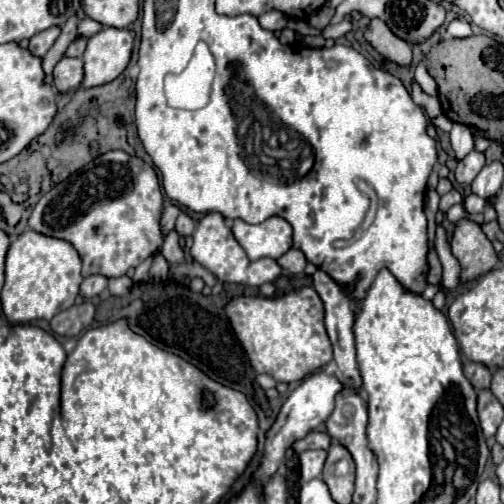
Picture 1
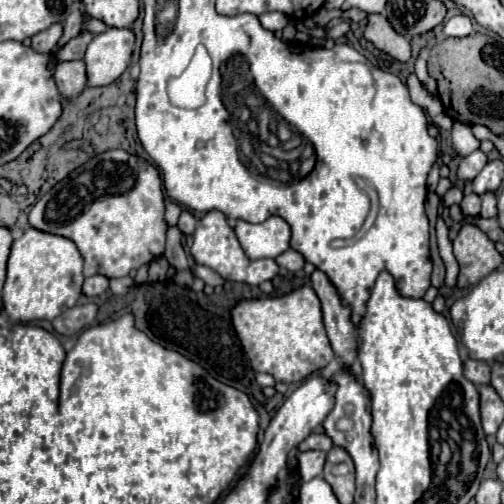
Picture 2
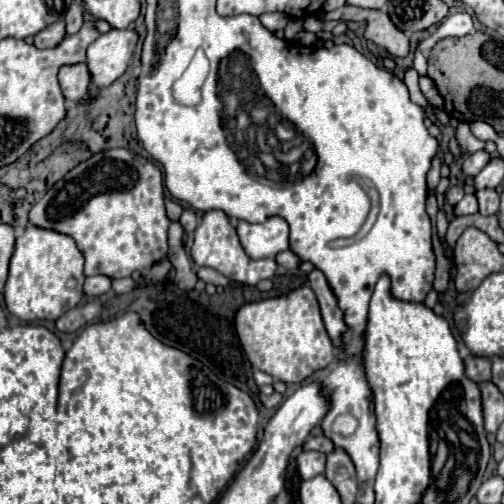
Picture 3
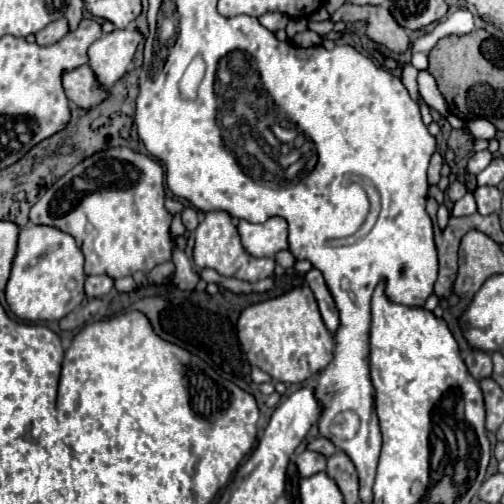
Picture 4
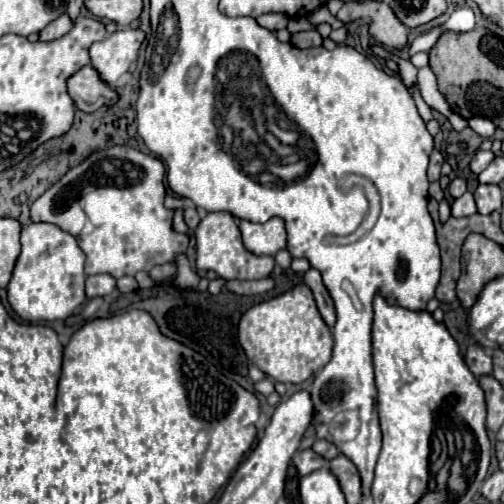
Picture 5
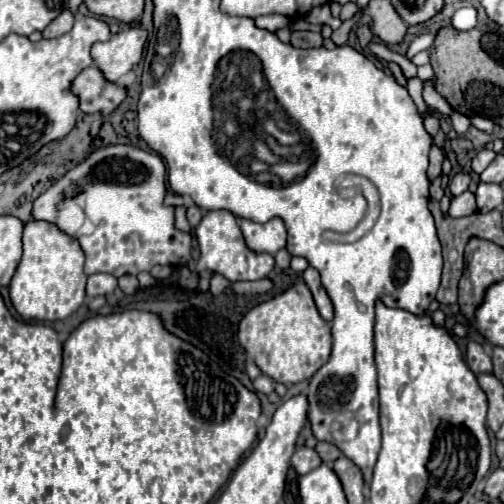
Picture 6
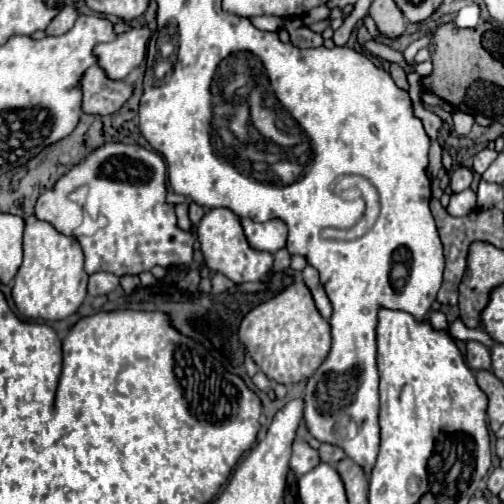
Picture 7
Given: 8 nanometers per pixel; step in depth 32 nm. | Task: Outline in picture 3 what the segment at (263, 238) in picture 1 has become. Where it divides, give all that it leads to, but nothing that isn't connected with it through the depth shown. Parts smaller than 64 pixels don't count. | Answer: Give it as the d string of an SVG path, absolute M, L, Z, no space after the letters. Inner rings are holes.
M272 216L262 224L240 220L236 232L250 258L274 258L278 252L288 250L288 222L280 216Z

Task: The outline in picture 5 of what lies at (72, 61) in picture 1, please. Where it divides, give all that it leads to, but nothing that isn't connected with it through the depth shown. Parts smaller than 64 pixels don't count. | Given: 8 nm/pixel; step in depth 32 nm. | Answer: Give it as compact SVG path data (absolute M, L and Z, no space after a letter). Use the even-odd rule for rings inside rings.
M84 66L68 80L68 92L82 112L96 112L98 108L114 106L120 100L118 90L104 82L92 66Z

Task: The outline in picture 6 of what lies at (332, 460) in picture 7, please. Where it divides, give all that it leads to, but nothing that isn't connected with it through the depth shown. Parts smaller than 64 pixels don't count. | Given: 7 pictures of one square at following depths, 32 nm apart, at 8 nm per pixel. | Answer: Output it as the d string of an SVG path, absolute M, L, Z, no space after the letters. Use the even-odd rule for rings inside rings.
M318 442L316 452L320 454L320 458L322 458L322 462L324 462L324 464L334 464L334 462L342 456L340 448L338 448L338 446L334 446L334 444L328 444L328 442Z

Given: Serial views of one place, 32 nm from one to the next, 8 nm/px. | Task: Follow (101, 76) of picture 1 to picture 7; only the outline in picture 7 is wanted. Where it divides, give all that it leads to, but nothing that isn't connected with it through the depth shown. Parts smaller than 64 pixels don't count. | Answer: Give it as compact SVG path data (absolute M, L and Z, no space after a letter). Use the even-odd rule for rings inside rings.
M134 26L132 30L116 36L112 42L98 44L94 48L94 54L98 56L98 64L114 80L128 76L136 66L142 64L150 36L152 36L150 28Z

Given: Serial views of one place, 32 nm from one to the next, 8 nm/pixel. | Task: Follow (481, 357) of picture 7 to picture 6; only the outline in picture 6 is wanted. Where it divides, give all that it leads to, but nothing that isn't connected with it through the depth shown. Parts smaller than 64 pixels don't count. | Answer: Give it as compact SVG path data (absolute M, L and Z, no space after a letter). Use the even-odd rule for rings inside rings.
M468 342L468 350L466 350L466 364L470 366L470 370L474 374L480 372L492 372L492 360L488 350L478 344L478 342Z

